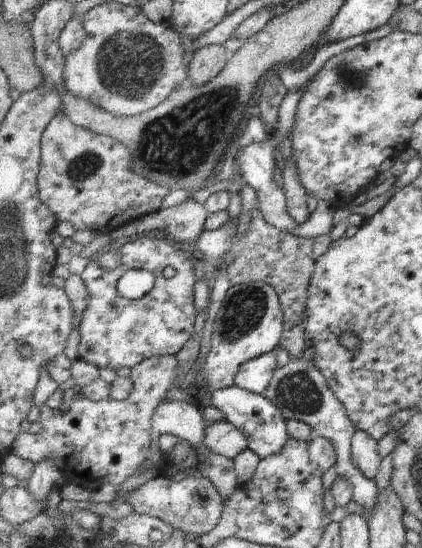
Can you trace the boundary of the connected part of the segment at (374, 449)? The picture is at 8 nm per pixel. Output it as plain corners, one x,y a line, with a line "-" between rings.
358,430
352,440
353,463
363,471
367,479
374,480
381,469
381,453
378,451
378,441
369,433

